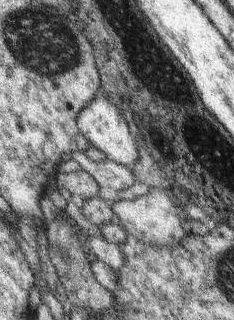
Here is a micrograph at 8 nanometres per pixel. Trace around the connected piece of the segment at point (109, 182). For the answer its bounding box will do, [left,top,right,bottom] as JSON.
[69,151,137,190]

